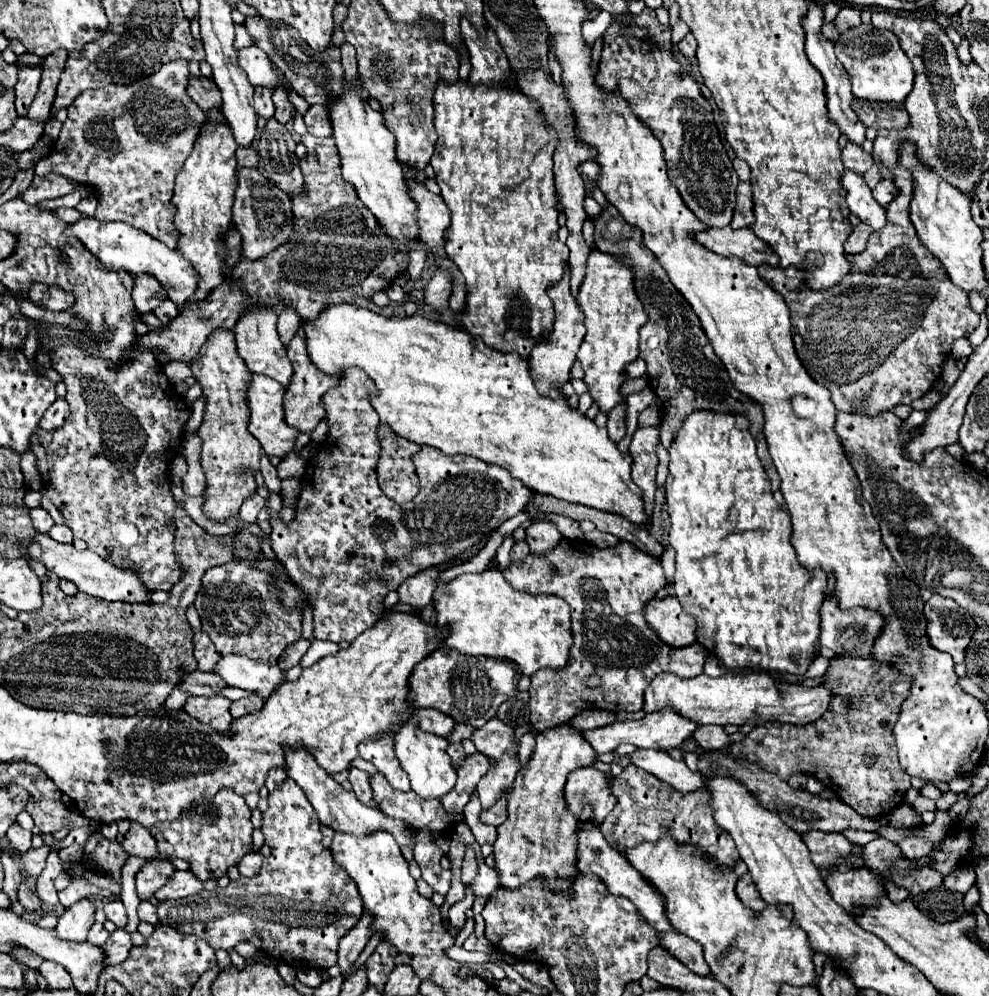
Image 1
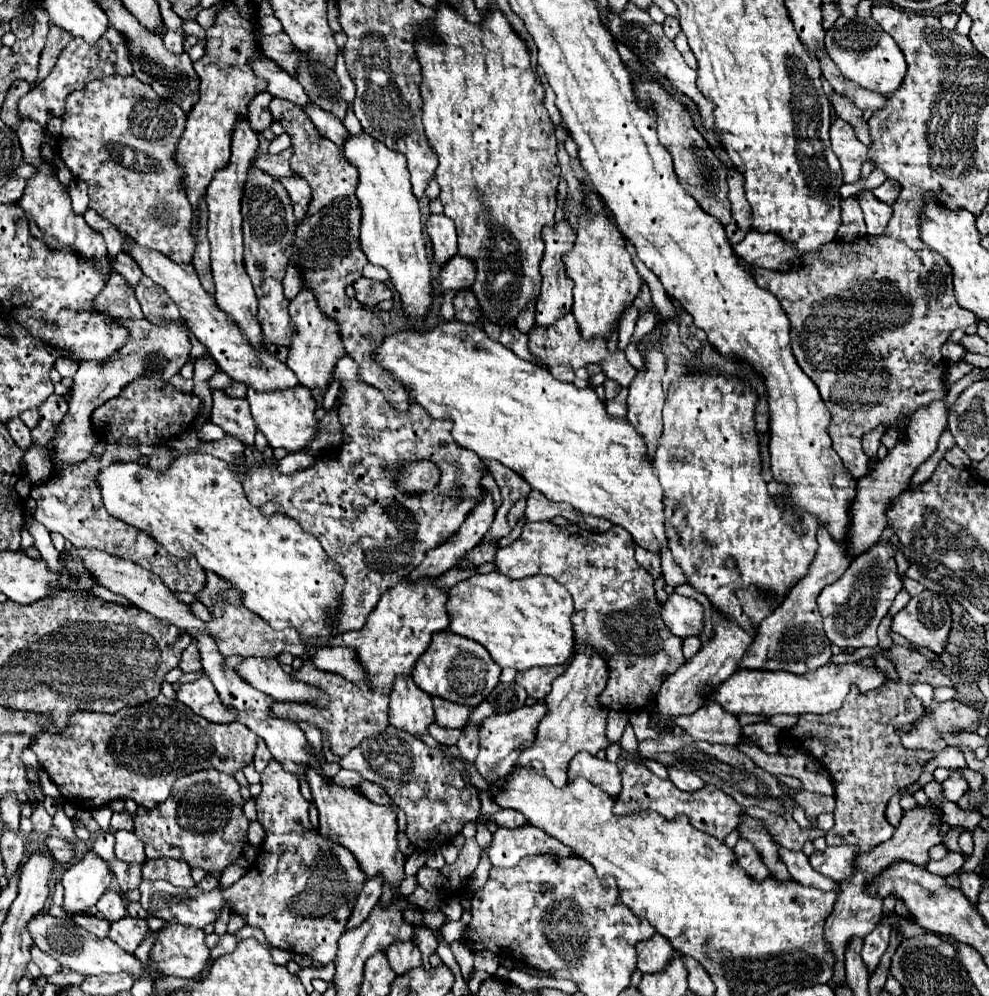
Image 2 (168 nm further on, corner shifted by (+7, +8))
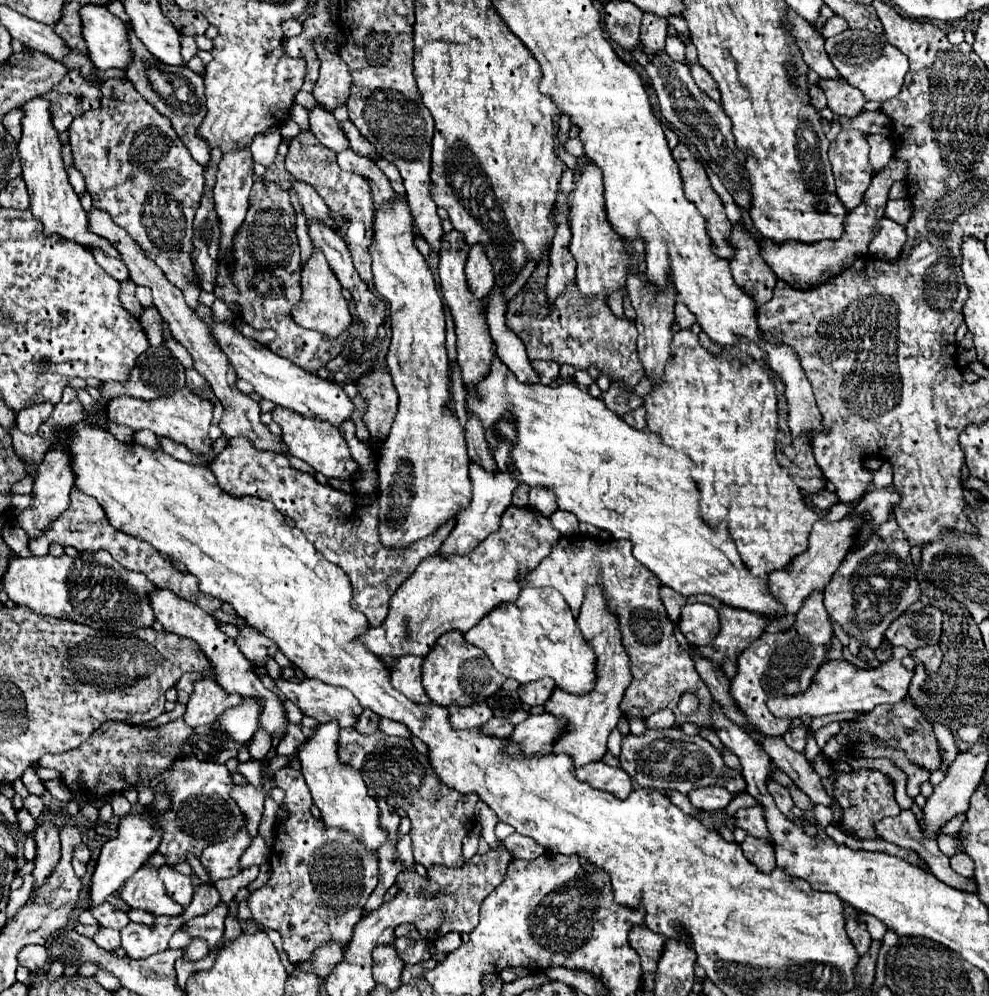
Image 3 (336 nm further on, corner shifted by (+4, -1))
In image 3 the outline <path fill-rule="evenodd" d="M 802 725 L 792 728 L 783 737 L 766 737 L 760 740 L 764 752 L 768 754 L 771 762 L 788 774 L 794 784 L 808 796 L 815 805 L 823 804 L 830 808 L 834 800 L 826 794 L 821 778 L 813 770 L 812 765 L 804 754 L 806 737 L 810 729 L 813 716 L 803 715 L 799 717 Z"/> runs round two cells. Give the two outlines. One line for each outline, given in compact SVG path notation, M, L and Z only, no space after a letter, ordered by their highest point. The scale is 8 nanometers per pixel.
M803 715L799 717L802 721L802 725L798 728L792 728L787 734L783 736L784 742L790 746L790 748L796 750L797 752L804 753L804 747L806 747L806 737L810 729L813 716Z
M766 737L760 740L764 752L768 754L771 762L788 774L794 784L808 796L815 805L823 804L830 808L834 804L834 800L826 794L826 790L822 785L821 778L813 770L812 765L802 752L790 748L783 737Z

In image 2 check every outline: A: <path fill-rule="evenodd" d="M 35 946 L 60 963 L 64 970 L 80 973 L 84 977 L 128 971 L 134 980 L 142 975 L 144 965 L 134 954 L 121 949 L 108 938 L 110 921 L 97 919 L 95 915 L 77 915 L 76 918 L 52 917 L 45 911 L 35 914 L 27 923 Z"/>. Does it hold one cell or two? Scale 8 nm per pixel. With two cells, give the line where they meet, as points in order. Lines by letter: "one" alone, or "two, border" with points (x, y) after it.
A: two, border (74, 918), (78, 924), (92, 934), (107, 938)

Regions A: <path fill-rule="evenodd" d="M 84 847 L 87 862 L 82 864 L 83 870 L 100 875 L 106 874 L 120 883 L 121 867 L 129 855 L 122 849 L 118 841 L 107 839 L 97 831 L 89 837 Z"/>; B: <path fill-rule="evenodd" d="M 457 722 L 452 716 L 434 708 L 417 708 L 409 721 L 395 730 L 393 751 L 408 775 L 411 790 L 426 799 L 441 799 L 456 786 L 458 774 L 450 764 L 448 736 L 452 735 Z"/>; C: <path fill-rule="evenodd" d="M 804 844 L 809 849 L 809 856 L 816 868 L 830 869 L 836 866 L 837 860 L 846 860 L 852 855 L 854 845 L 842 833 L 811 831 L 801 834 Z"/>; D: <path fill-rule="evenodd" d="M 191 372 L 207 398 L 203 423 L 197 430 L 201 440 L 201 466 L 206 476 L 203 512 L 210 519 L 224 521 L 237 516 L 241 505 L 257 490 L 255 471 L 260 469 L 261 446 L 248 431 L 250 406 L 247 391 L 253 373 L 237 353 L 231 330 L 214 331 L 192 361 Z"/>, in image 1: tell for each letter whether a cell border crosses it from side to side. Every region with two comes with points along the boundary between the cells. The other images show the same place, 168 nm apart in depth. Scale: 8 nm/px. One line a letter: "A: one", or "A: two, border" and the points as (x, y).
A: one
B: two, border (410, 719), (412, 718), (421, 729), (446, 738)
C: one
D: one

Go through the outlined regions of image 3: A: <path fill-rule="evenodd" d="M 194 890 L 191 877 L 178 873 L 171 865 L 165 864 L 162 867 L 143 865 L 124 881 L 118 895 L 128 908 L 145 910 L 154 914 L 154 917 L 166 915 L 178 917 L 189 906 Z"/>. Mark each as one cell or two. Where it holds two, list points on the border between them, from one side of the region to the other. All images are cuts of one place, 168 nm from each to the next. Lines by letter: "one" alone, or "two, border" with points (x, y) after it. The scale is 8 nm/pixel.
A: two, border (159, 867), (157, 874), (163, 884), (165, 893), (184, 909)

